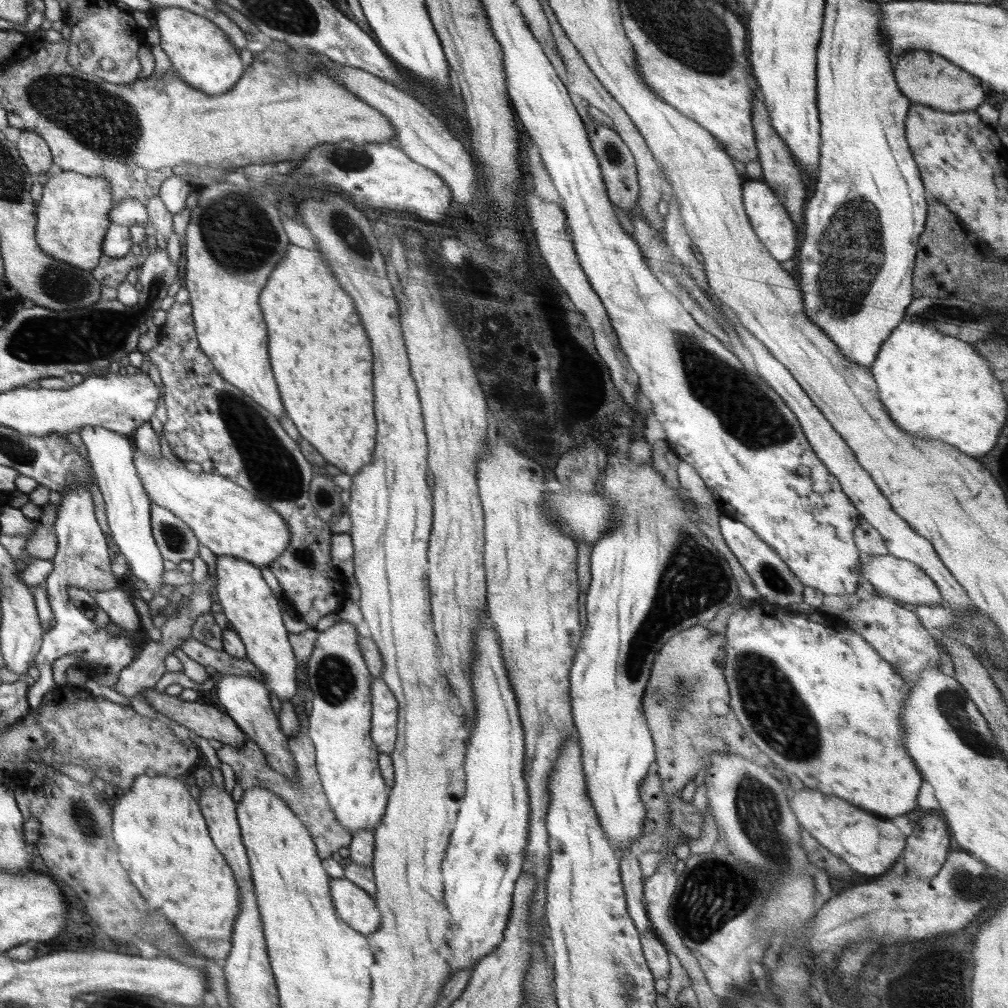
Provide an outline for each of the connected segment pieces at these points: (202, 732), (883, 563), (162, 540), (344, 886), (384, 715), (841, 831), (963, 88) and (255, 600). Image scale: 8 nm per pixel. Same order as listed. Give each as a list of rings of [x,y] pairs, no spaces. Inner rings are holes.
[[[153,687],[142,689],[141,694],[142,698],[156,712],[161,712],[164,716],[168,716],[170,720],[193,730],[198,736],[202,736],[204,739],[219,740],[224,745],[233,746],[234,748],[240,748],[244,744],[244,741],[248,739],[246,733],[239,727],[234,717],[224,711],[220,712],[212,705],[200,704],[195,701],[183,701],[180,697],[167,695],[165,692],[159,693]]]
[[[891,554],[880,556],[870,555],[868,562],[861,562],[862,581],[873,584],[878,593],[891,598],[908,607],[920,604],[938,606],[944,602],[937,584],[916,564],[909,560],[896,558]]]
[[[151,502],[151,528],[164,560],[176,565],[198,556],[198,538],[190,526],[167,508]]]
[[[332,878],[331,895],[342,920],[364,935],[376,933],[382,917],[376,900],[355,882]]]
[[[382,678],[374,679],[371,693],[371,737],[380,754],[390,754],[398,742],[399,701]]]
[[[788,790],[788,796],[792,813],[802,828],[806,828],[832,854],[844,858],[854,871],[875,879],[894,870],[895,862],[903,856],[907,835],[890,820],[884,820],[870,811],[864,812],[862,808],[856,808],[836,796],[824,796],[814,790],[798,790],[794,794]],[[850,826],[854,828],[852,832],[848,832]]]
[[[912,49],[896,56],[893,59],[893,73],[900,92],[912,103],[924,104],[942,112],[958,113],[975,111],[985,101],[981,79],[929,50]]]
[[[217,555],[216,596],[228,619],[228,624],[242,639],[248,658],[262,671],[264,682],[282,702],[295,696],[296,659],[284,628],[280,604],[266,586],[261,570],[251,562],[230,555]]]

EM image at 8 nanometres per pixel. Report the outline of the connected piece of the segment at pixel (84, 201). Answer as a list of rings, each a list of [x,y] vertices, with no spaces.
[[[55,171],[43,185],[39,207],[36,209],[39,247],[52,258],[92,270],[104,255],[103,240],[111,226],[110,212],[113,206],[114,193],[106,177]]]

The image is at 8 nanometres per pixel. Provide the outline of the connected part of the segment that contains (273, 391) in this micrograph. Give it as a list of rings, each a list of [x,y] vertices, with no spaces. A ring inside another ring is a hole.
[[[226,180],[199,190],[184,238],[187,260],[184,282],[201,350],[224,380],[280,418],[284,406],[270,370],[268,332],[258,298],[290,242],[278,210],[272,204],[260,208],[254,194],[260,192],[253,187],[240,190]]]

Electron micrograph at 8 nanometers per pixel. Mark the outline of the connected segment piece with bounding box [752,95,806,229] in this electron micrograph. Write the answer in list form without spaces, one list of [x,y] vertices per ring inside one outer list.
[[[759,95],[752,99],[752,126],[757,146],[757,156],[763,168],[762,180],[774,190],[780,197],[782,204],[788,211],[789,217],[795,222],[797,229],[804,222],[804,204],[805,179],[800,173],[800,168],[793,159],[792,153],[788,150],[787,144],[777,134],[776,129],[772,126],[770,115]]]

